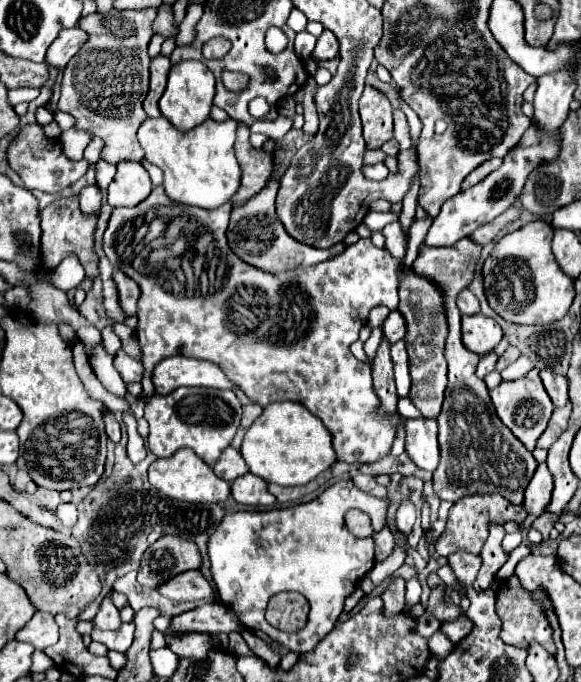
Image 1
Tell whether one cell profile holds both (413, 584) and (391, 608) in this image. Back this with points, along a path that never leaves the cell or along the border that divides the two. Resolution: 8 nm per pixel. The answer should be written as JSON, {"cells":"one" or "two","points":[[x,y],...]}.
{"cells":"two","points":[[406,582],[406,592],[404,596],[406,607]]}

